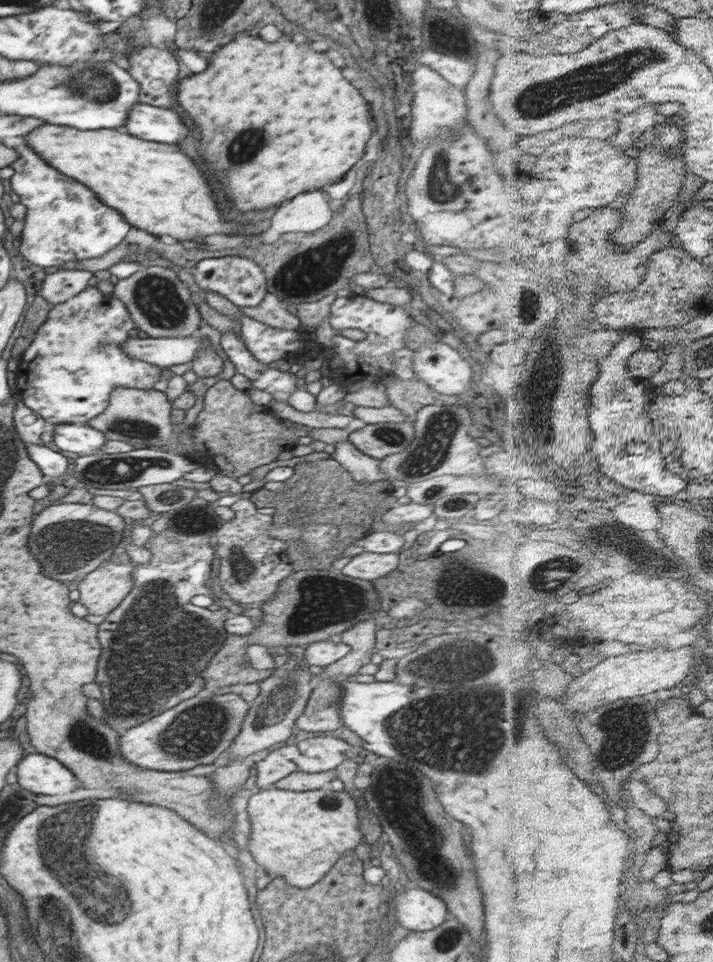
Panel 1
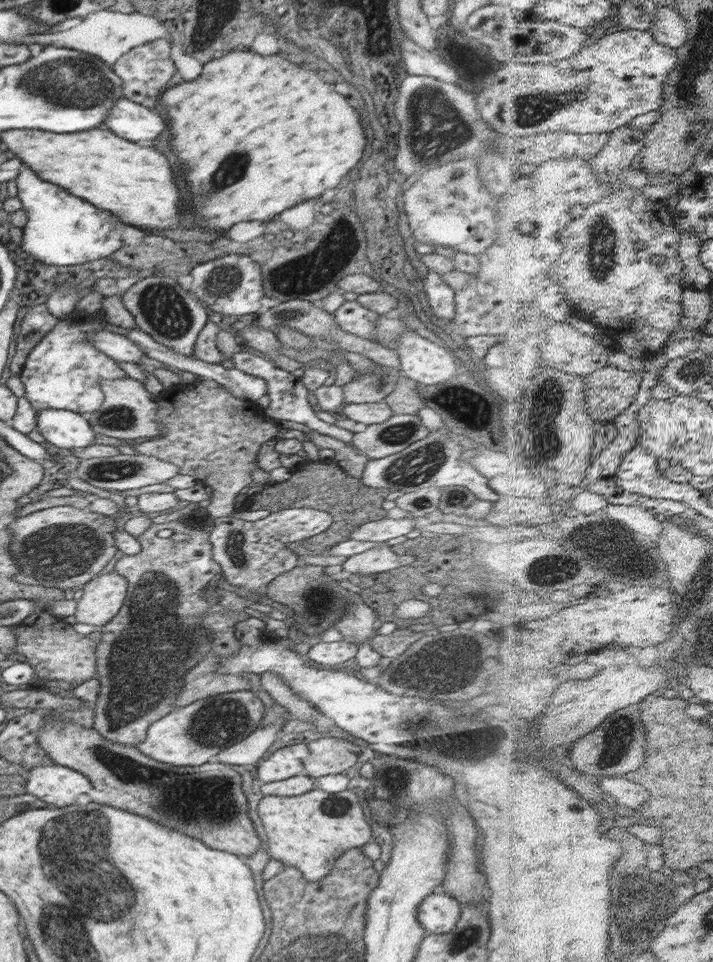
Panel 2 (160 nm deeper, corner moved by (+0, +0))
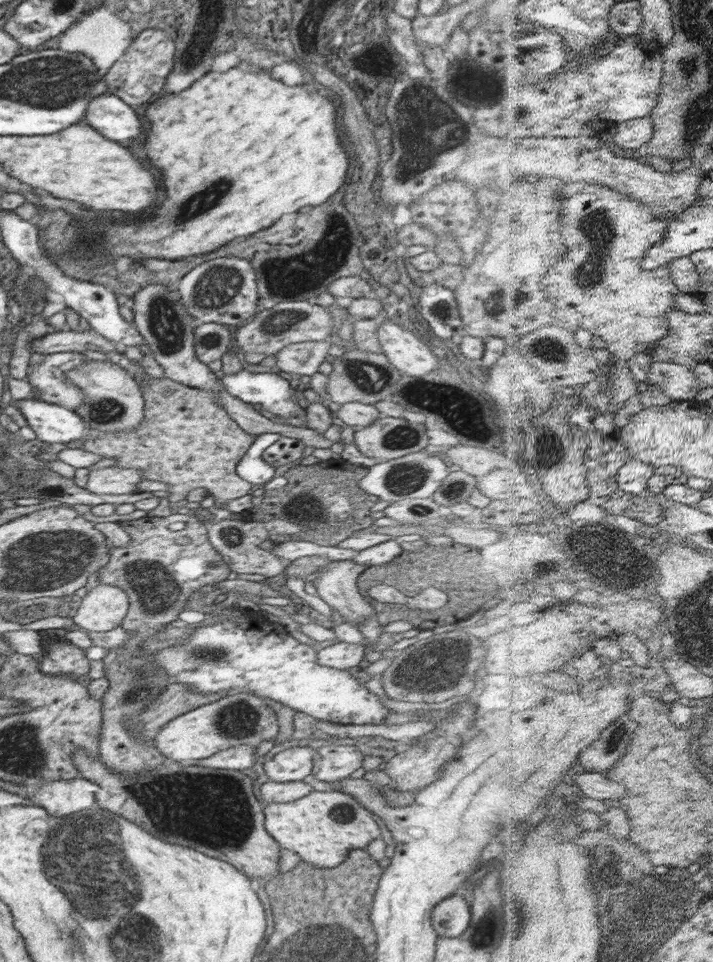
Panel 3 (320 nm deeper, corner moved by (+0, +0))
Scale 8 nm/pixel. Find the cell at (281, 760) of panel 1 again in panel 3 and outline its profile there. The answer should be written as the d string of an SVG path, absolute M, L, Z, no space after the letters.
M295 746L276 754L264 764L264 778L276 782L303 780L311 775L317 749L310 746Z

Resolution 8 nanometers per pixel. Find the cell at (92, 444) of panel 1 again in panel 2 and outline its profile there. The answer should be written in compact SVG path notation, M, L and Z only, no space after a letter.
M47 408L37 411L36 422L38 432L51 445L69 449L94 445L96 432L85 415Z

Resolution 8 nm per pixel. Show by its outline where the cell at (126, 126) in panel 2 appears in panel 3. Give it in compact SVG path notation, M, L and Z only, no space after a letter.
M110 93L96 96L85 111L83 122L108 140L130 140L142 132L142 122L134 108L119 96Z

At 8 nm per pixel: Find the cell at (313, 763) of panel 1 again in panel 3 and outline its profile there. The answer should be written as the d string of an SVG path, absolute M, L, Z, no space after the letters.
M324 745L317 752L311 776L328 783L347 779L363 764L363 754L356 745Z

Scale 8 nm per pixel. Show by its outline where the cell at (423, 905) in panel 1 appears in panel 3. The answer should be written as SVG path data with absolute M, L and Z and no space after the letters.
M454 894L433 908L431 925L440 937L452 938L460 936L469 927L471 918L471 906Z

